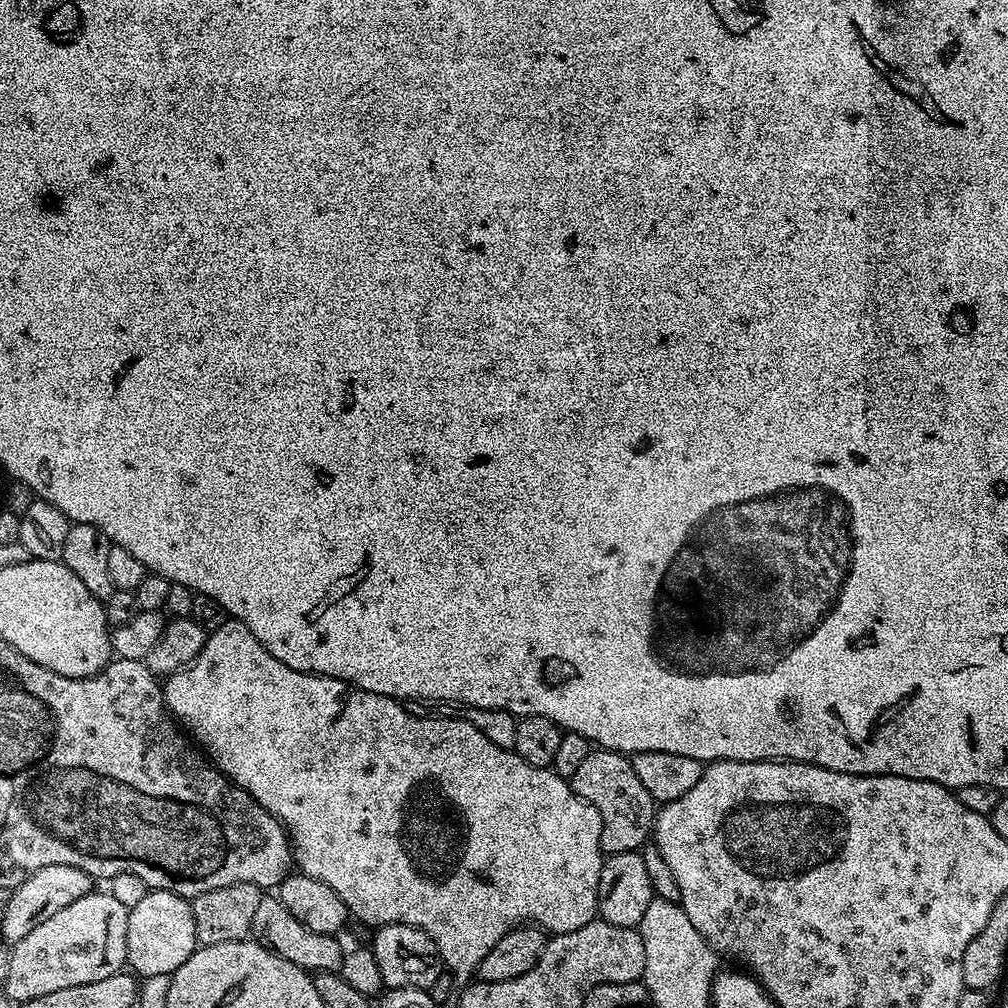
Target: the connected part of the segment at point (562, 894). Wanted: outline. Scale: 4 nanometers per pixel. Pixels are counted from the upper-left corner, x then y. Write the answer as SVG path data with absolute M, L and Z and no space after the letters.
M231 618L225 619L218 630L207 633L204 649L186 667L167 677L162 687L169 713L187 729L190 736L192 731L191 739L197 740L195 743L203 749L207 759L283 824L292 845L295 867L303 875L326 882L326 886L342 898L353 921L361 920L371 926L405 924L422 930L432 939L434 946L438 946L443 967L453 977L468 976L471 972L473 975L479 969L482 958L490 954L494 942L516 928L539 926L545 933L559 934L578 930L597 919L598 882L606 859L606 854L600 849L602 818L598 810L586 803L565 777L551 768L530 766L513 749L494 746L494 742L490 742L490 738L486 738L486 734L482 734L482 730L474 727L469 720L451 720L448 716L435 714L406 714L403 703L391 700L389 696L355 688L333 676L294 670L286 666L286 662L278 662L278 658L274 658L274 654L267 652L262 642L250 634L247 626Z

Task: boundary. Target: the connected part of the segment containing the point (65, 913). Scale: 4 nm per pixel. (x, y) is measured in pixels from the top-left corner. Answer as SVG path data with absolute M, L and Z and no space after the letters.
M96 890L77 902L70 902L69 906L46 918L25 938L13 943L2 984L9 1001L23 1002L66 986L98 982L98 978L110 978L125 967L129 908L115 901L107 892L100 892Z

